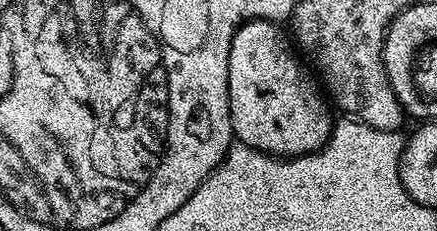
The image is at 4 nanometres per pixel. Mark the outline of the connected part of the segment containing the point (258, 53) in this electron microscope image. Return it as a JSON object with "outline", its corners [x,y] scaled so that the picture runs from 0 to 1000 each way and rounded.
{"outline":[[[570,82],[565,100],[549,104],[540,126],[540,143],[526,177],[526,225],[522,229],[526,558],[542,615],[579,636],[584,654],[604,654],[611,671],[629,680],[705,671],[714,654],[735,645],[755,597],[760,463],[741,424],[739,398],[732,390],[730,364],[714,338],[712,312],[698,286],[691,294],[682,277],[684,242],[668,216],[666,173],[652,130],[643,134],[645,126],[638,104],[618,100],[611,82]]]}

